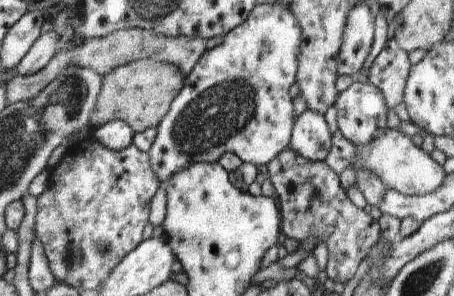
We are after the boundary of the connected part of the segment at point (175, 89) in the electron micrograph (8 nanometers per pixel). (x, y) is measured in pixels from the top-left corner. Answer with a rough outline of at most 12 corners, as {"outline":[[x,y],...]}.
{"outline":[[136,59],[103,76],[89,124],[157,127],[183,80]]}

